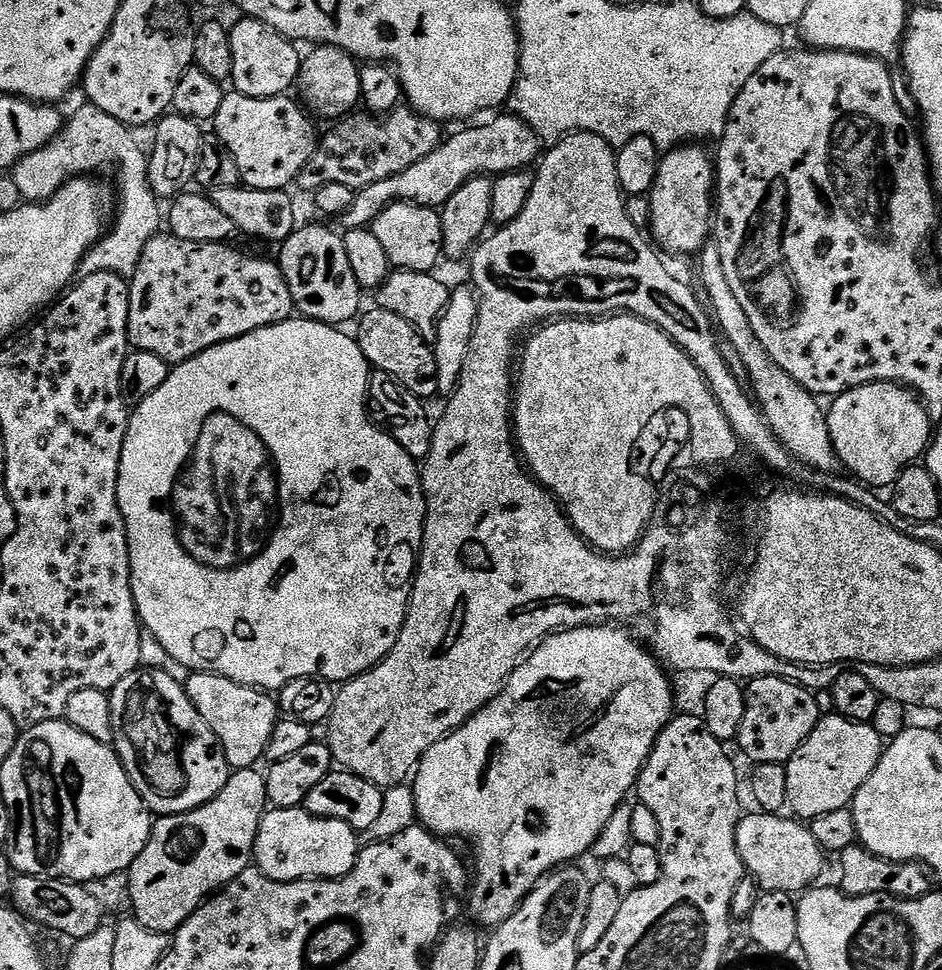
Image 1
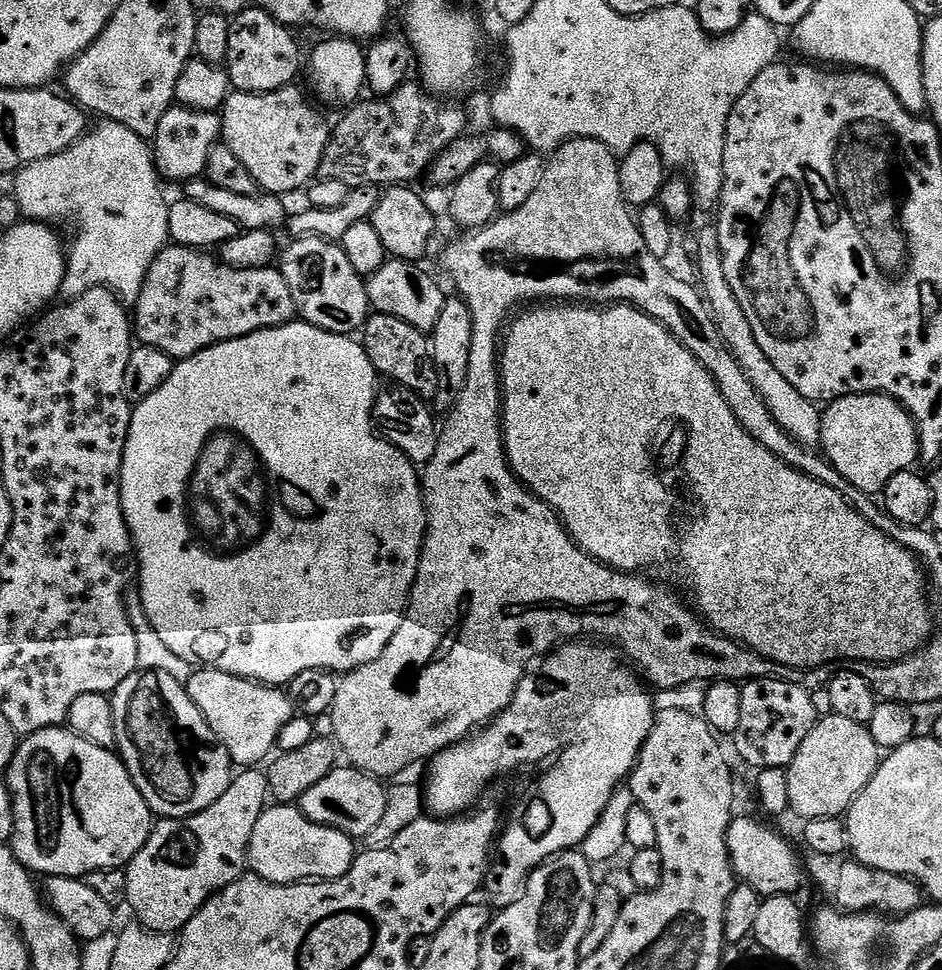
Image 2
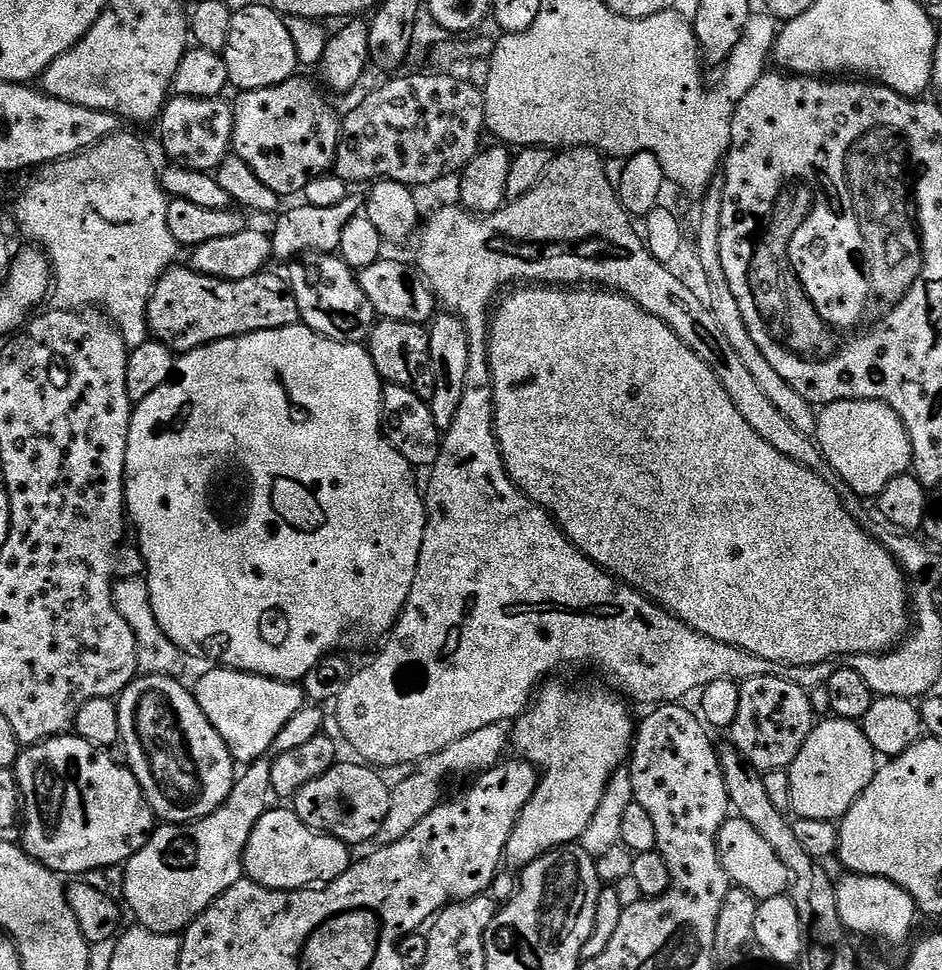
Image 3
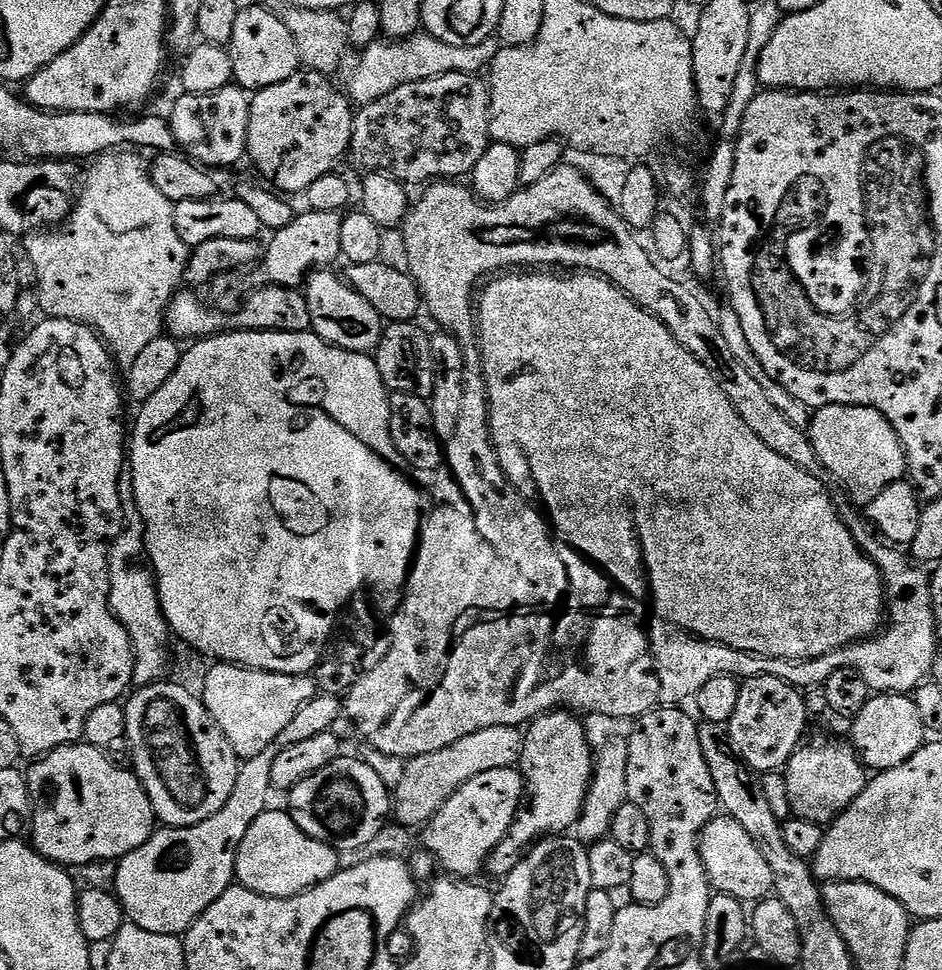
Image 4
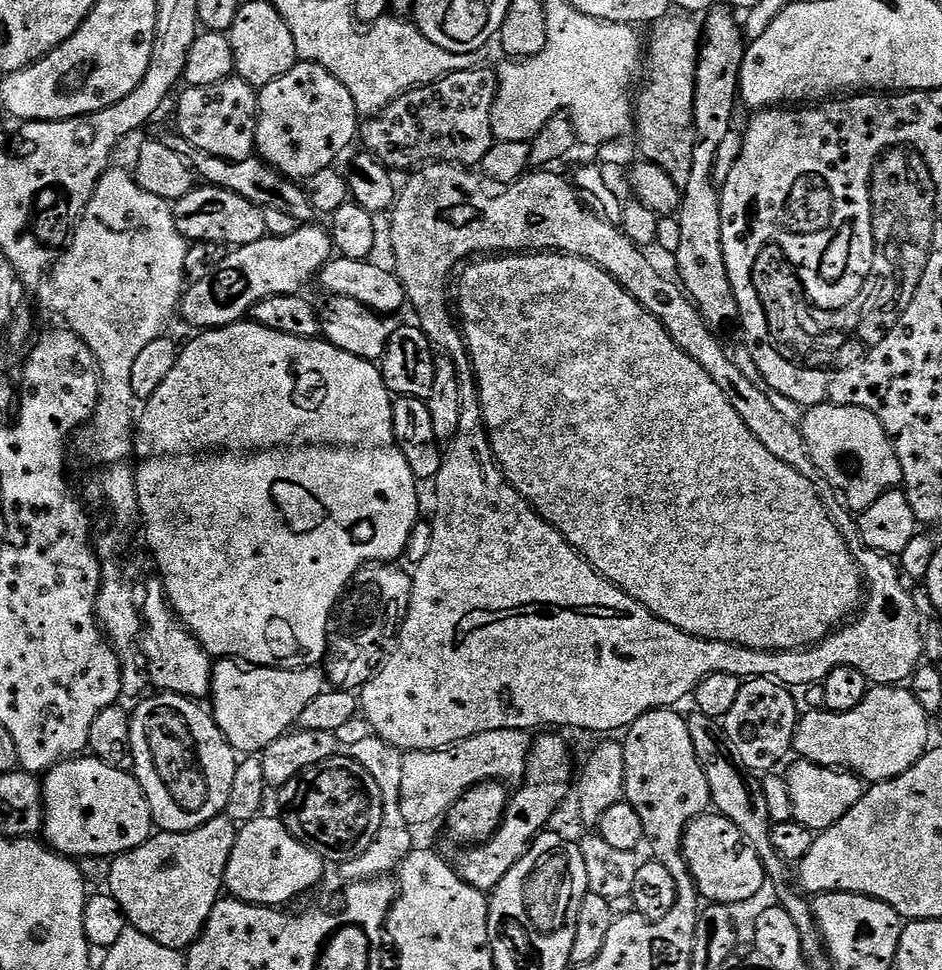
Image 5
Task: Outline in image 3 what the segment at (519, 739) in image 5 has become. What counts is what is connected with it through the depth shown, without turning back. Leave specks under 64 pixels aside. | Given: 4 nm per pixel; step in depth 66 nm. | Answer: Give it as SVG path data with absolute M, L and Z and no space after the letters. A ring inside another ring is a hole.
M495 724L482 730L474 730L474 734L466 734L466 738L458 738L458 742L450 742L450 746L438 750L438 754L426 757L422 762L423 766L409 771L412 773L405 780L391 785L390 811L386 813L386 822L382 822L382 830L377 834L375 843L380 846L393 844L410 834L410 830L414 830L414 826L418 826L418 822L422 822L422 818L426 818L426 814L430 814L430 810L434 810L441 803L445 795L444 783L451 776L456 776L459 772L479 774L486 768L492 768L501 763L505 755L503 752L509 751L509 748L509 729L503 724Z

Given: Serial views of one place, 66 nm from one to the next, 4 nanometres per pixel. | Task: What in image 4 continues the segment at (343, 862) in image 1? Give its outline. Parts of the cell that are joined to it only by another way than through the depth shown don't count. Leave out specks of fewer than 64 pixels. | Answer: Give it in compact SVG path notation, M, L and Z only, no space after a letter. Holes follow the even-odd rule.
M265 810L246 830L239 850L236 851L235 879L239 887L249 888L263 896L286 898L297 896L307 888L329 880L341 867L341 857L329 844L310 838L292 821L287 811Z

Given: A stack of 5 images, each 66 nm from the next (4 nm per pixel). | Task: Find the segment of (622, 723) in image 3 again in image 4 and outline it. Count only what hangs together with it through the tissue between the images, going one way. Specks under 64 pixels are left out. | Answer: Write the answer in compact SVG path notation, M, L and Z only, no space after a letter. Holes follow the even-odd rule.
M557 710L537 716L523 729L524 748L520 751L519 767L524 773L526 799L508 831L508 840L514 847L527 849L549 834L571 829L579 819L592 781L594 755L580 720L571 711Z

